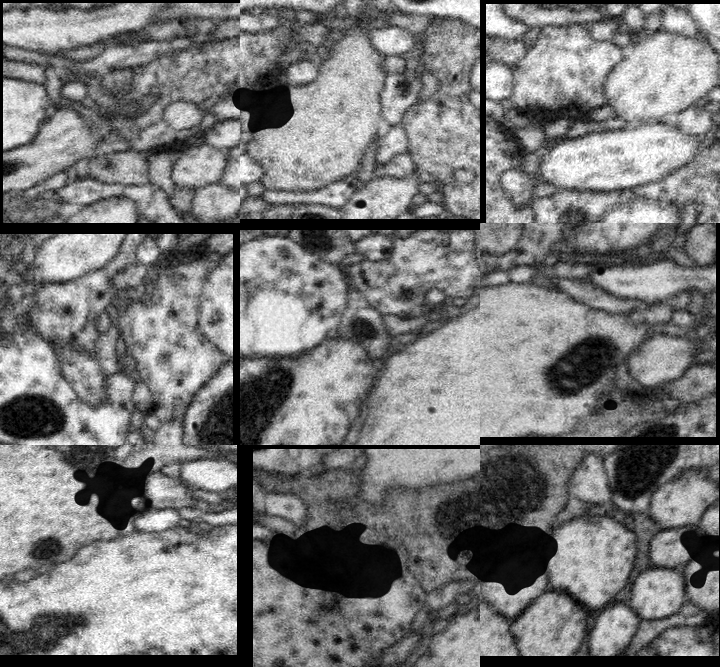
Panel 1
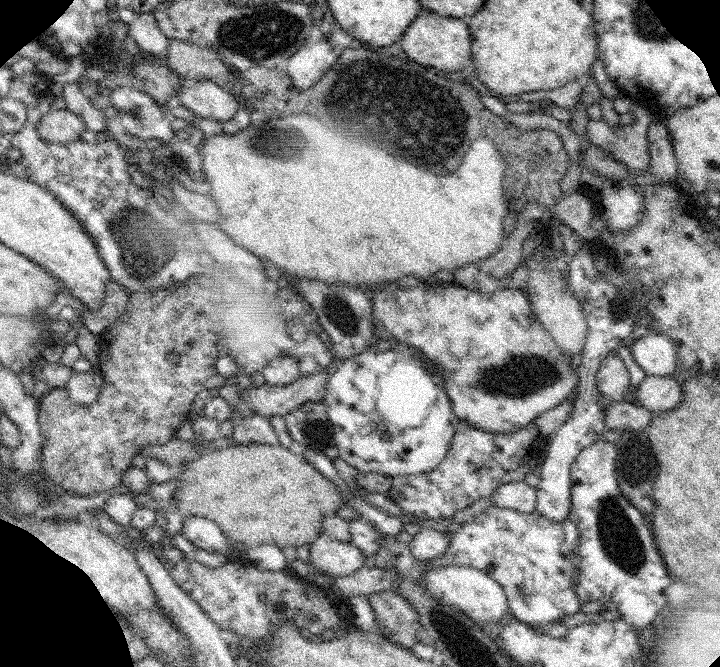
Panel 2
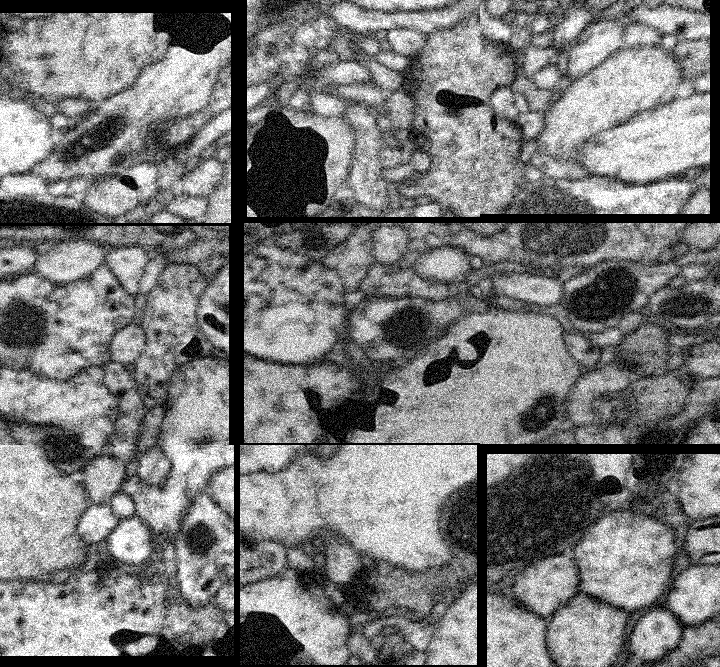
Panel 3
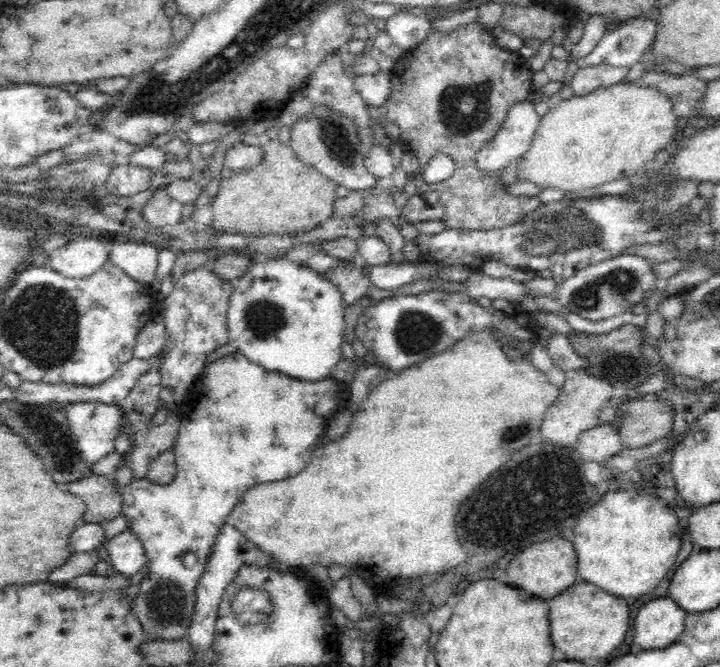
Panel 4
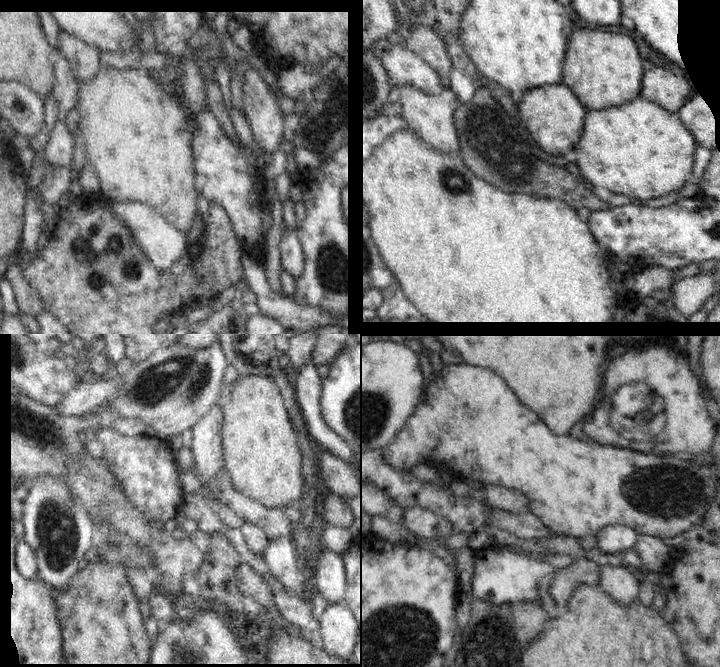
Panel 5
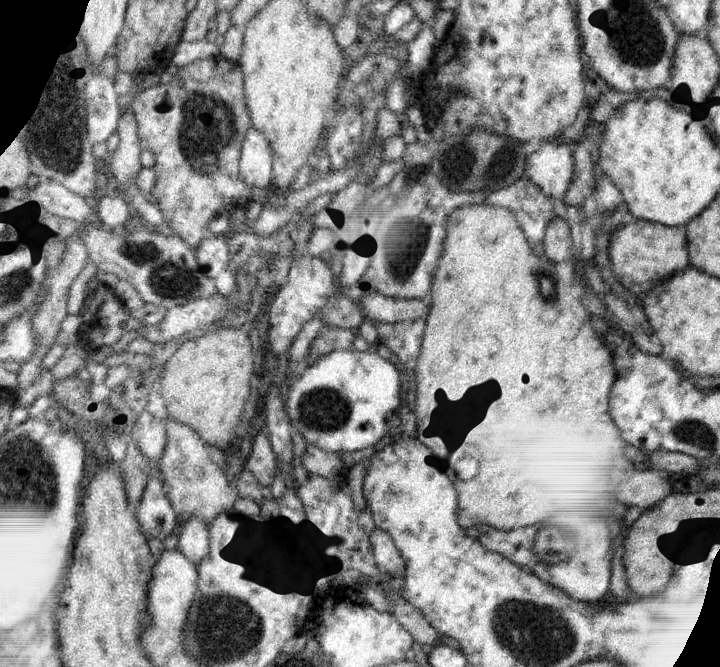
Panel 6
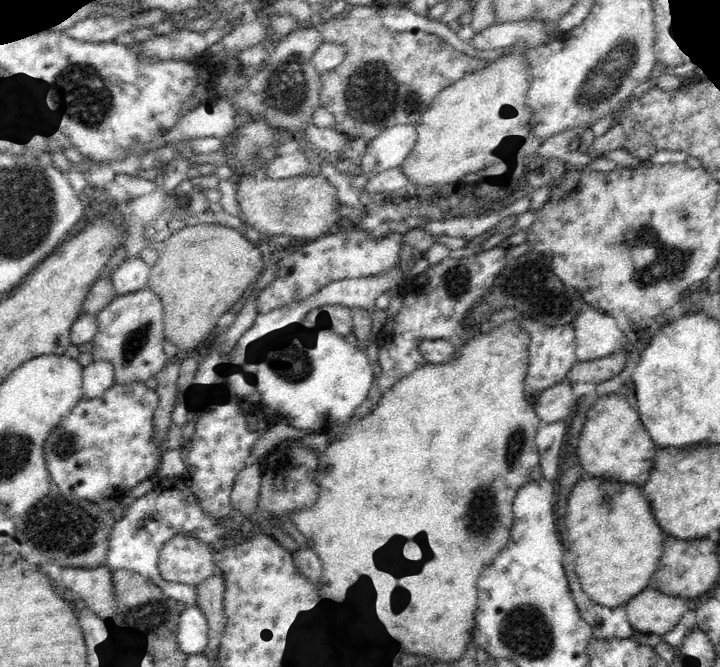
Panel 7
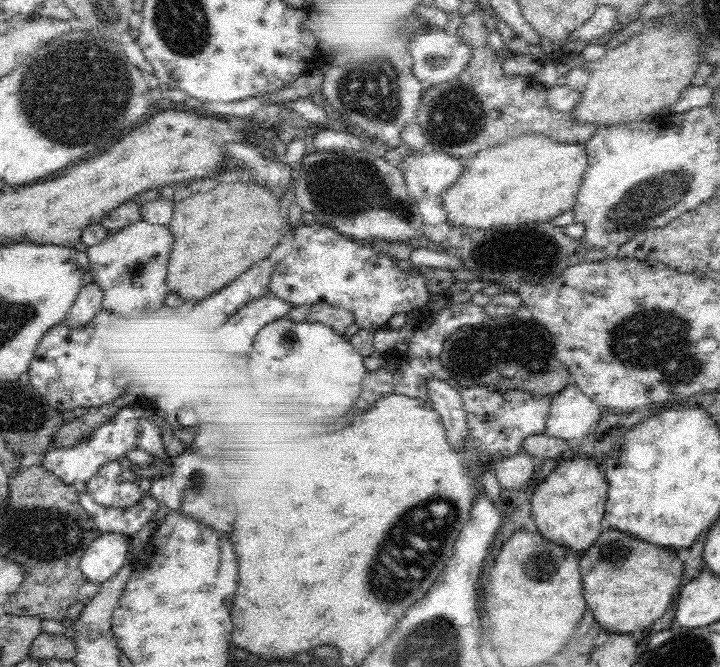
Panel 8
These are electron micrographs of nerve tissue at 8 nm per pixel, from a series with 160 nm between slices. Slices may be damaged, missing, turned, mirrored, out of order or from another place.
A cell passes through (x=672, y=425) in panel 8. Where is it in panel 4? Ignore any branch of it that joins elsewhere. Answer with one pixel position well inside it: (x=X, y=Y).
(x=631, y=540)

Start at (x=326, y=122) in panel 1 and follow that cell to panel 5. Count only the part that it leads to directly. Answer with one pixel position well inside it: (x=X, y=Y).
(x=262, y=454)

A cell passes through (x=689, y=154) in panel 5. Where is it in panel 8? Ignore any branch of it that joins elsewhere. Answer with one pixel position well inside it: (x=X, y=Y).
(x=535, y=599)

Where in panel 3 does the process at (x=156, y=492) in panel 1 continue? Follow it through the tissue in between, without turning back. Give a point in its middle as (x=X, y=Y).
(x=153, y=468)

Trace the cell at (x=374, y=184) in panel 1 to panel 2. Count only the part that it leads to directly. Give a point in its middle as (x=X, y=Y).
(x=266, y=398)

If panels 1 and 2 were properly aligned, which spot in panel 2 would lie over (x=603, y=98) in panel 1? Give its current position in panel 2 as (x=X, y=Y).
(x=29, y=305)

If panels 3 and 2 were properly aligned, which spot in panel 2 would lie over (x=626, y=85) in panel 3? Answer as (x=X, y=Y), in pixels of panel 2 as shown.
(x=3, y=272)

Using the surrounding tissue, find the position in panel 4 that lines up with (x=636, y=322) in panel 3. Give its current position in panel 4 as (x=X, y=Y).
(x=643, y=324)

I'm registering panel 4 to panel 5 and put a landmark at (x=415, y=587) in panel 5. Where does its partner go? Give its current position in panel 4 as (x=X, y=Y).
(x=97, y=356)

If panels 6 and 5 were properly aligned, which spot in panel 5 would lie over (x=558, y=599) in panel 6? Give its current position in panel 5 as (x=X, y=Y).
(x=676, y=454)

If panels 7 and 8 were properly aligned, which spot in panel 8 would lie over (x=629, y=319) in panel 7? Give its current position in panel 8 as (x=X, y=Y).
(x=618, y=412)

